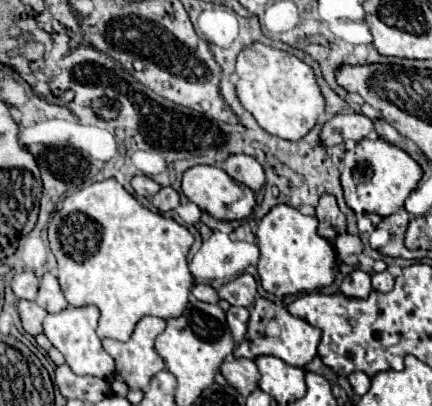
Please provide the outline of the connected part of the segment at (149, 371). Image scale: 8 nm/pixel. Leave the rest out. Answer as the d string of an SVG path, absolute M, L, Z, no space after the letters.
M146 316L142 318L130 340L126 342L118 342L118 340L110 340L110 338L104 338L102 340L102 346L104 350L116 360L116 370L114 370L114 378L124 382L130 390L144 390L148 384L150 384L150 378L154 374L158 374L160 370L164 370L164 360L158 356L158 352L154 350L154 340L158 334L162 334L166 328L166 322L162 318L156 318L156 316Z

